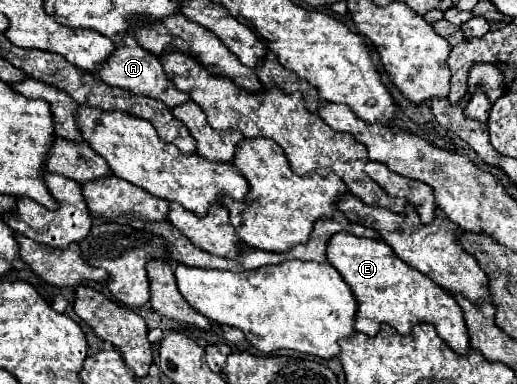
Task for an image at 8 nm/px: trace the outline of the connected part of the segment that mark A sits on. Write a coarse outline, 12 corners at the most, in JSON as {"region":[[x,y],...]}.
{"region":[[131,32],[99,76],[109,86],[157,98],[189,102],[159,56]]}

